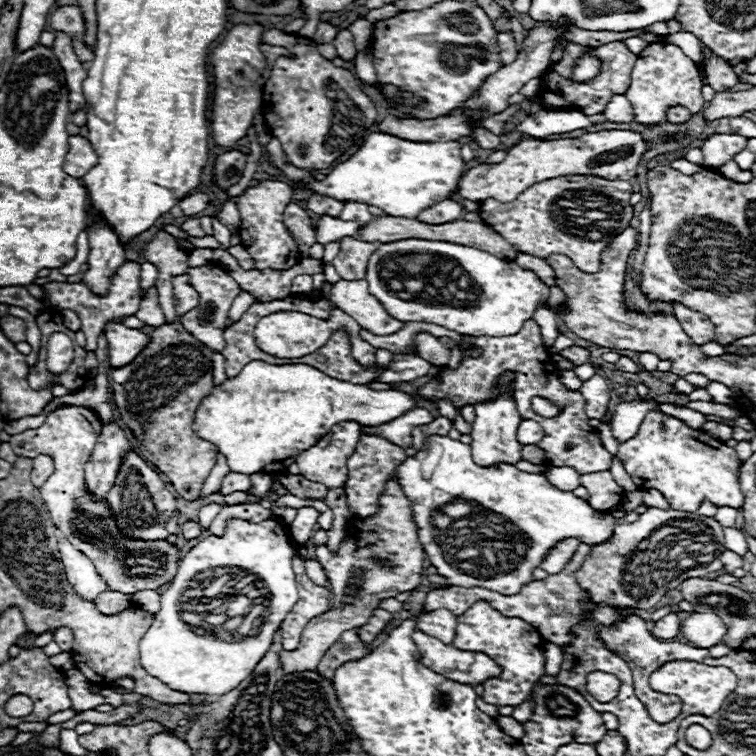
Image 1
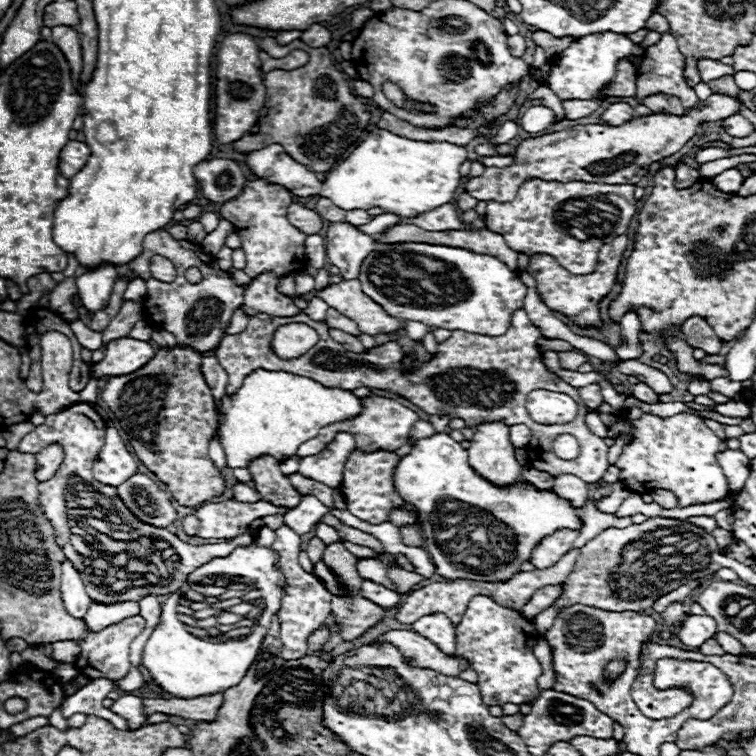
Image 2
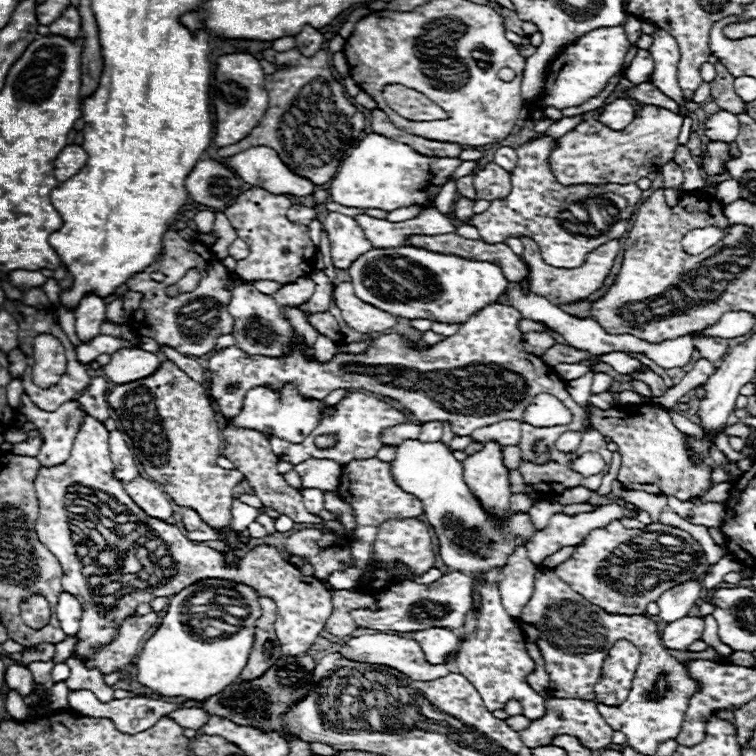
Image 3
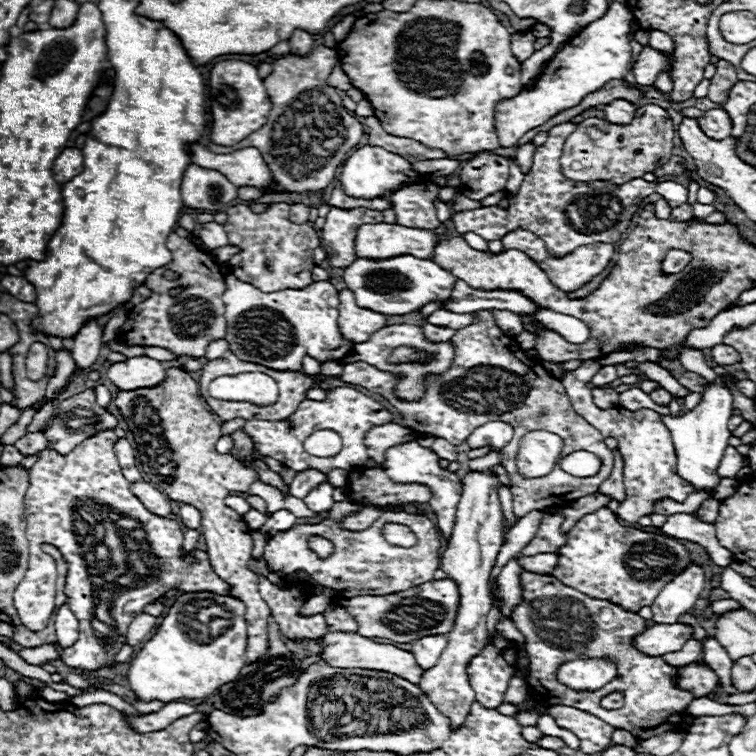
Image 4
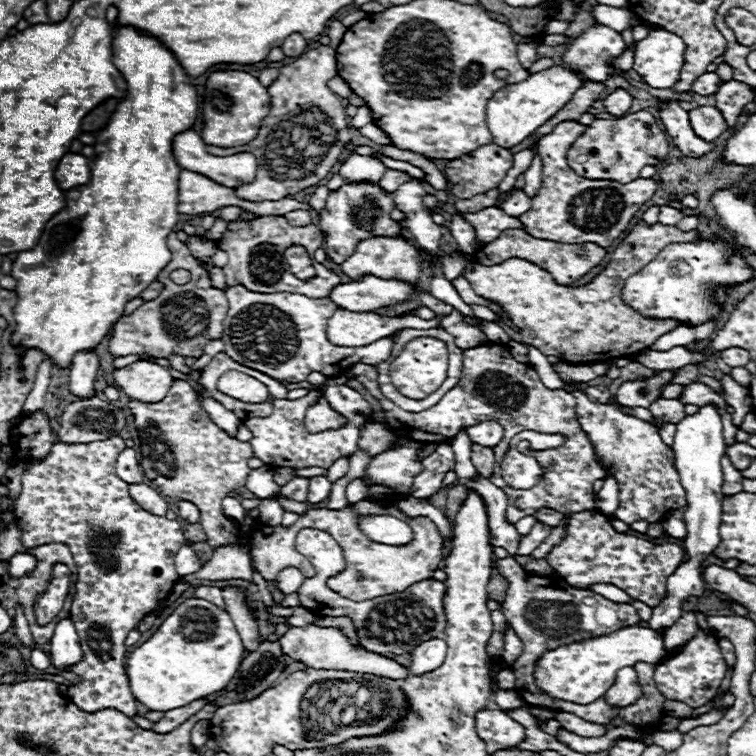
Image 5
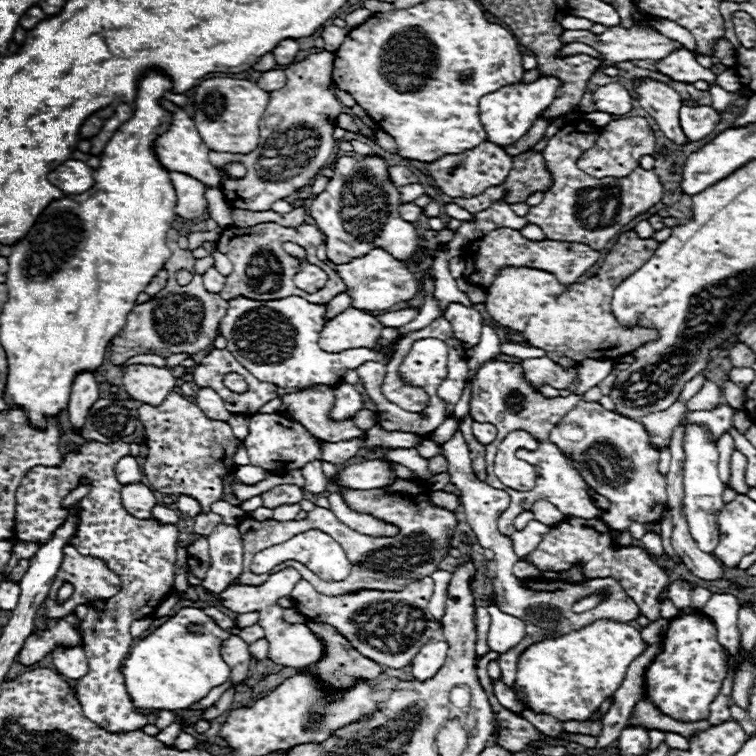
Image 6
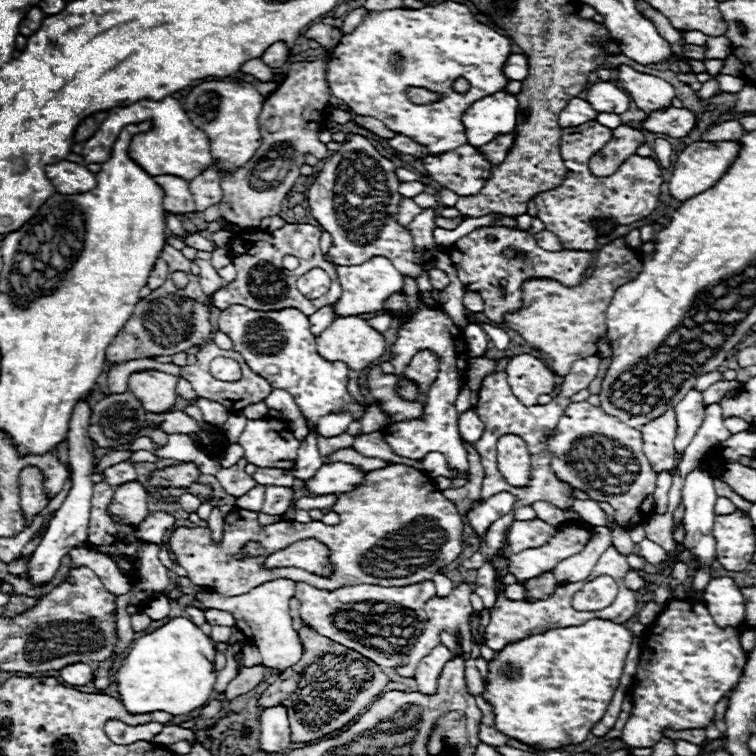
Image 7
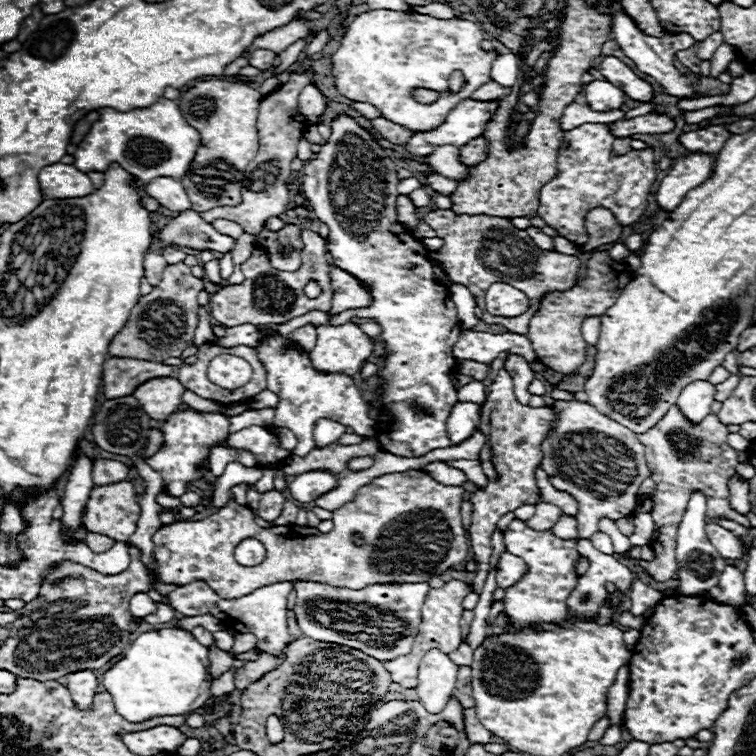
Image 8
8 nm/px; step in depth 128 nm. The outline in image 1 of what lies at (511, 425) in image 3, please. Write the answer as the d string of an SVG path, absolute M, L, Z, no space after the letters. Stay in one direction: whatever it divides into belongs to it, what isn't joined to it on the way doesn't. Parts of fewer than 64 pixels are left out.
M522 420L518 426L518 442L520 444L538 444L544 438L544 430L534 420Z

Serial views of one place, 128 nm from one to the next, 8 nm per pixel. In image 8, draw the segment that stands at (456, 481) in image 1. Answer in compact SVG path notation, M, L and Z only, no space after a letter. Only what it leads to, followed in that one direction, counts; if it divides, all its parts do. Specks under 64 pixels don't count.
M312 470L312 472L304 472L300 476L296 476L290 484L290 496L298 502L312 502L318 496L334 490L338 486L340 476L330 474L328 470Z

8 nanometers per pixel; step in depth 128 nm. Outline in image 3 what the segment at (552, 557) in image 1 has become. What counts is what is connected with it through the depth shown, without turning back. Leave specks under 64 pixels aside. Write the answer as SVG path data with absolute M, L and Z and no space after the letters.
M608 504L596 512L588 514L578 514L578 516L566 516L566 514L554 514L548 520L548 526L540 532L536 532L528 544L528 558L540 568L542 562L558 552L564 546L574 546L590 534L590 530L598 526L606 526L606 522L620 520L624 516L624 506L622 504Z

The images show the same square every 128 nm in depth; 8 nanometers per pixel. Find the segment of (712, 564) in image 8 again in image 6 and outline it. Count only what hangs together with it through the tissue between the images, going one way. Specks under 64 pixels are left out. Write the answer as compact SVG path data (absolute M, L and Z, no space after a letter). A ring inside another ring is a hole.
M688 422L684 426L684 512L688 530L702 552L712 552L718 546L718 510L722 510L724 484L718 478L718 446L702 424ZM697 586L692 590L692 599L698 609L701 609L706 604L711 595L712 593L709 590L700 586Z

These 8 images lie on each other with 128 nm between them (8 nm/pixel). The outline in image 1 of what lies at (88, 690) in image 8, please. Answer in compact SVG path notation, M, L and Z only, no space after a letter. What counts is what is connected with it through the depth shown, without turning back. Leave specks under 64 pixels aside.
M58 538L58 550L62 554L62 564L68 576L68 582L74 586L78 594L88 600L94 600L98 594L106 592L108 586L94 570L90 558L86 558L80 550L76 550L66 538Z

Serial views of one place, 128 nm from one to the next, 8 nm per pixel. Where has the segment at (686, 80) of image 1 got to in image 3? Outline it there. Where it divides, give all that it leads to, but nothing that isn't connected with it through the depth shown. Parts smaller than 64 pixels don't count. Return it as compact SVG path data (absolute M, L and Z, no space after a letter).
M658 30L652 34L654 42L648 48L652 58L654 58L654 70L650 76L650 84L656 86L662 94L670 96L672 100L676 100L678 104L686 104L684 94L678 86L678 60L680 60L680 52L678 52L678 44L676 40L664 32Z

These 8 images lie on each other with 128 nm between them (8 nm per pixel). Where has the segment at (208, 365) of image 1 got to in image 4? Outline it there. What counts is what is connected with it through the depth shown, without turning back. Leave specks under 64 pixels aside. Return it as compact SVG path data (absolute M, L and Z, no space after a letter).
M168 368L166 380L158 386L142 390L120 390L114 398L114 404L134 436L142 468L150 468L144 470L146 476L158 484L170 500L190 504L200 510L202 536L206 538L206 552L210 554L214 572L218 572L222 580L230 582L230 594L248 606L246 664L258 662L258 658L264 658L268 650L270 608L258 592L258 576L248 570L248 560L252 554L252 530L242 516L224 504L224 498L232 492L232 488L250 488L250 484L256 480L256 472L242 466L230 454L224 456L216 452L216 442L222 436L216 414L200 396L198 382L180 368Z

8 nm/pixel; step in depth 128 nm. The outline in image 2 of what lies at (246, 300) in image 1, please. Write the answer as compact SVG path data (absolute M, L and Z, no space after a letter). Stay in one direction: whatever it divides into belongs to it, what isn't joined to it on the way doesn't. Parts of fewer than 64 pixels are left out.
M240 306L240 308L234 310L232 320L230 320L230 326L226 328L226 332L228 332L228 334L238 334L238 332L242 332L242 330L246 328L246 322L248 322L248 318L246 318L242 306Z

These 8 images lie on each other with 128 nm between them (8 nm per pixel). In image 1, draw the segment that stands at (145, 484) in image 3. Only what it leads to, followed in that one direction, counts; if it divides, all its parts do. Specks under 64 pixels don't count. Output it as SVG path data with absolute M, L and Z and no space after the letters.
M130 450L130 454L126 454L126 458L122 460L114 488L108 492L106 500L116 520L116 526L128 538L164 540L168 536L166 522L176 510L176 498L172 496L172 492L166 490L166 484L160 480L160 476L134 450Z

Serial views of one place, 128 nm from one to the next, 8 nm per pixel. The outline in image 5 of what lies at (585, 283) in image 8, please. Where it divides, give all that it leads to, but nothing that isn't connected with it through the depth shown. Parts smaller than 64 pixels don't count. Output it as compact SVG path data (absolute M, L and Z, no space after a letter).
M640 220L612 252L606 268L590 284L580 288L556 284L546 270L522 258L508 258L506 262L494 266L478 266L472 256L462 250L452 254L466 256L462 278L470 282L476 294L502 306L504 314L518 326L524 344L536 346L544 356L556 356L570 364L582 364L582 360L604 362L636 354L652 346L660 336L682 326L672 318L644 318L638 314L638 310L626 306L622 290L624 282L642 270L642 266L650 264L662 246L668 246L670 242L698 242L700 238L702 236L696 230L682 232L676 226L666 226L660 222L648 226L644 220Z

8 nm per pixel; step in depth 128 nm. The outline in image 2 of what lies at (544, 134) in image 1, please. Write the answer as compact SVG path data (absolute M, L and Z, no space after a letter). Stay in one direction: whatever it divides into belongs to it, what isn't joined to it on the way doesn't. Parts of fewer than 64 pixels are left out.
M532 106L520 118L520 126L526 132L542 132L552 124L556 124L556 118L554 118L554 112L546 106Z

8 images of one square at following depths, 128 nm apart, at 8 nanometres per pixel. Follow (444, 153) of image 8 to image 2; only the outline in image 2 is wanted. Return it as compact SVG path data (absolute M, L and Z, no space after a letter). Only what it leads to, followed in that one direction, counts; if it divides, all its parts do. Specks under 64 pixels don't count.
M712 94L704 104L692 108L686 116L672 116L672 114L650 114L636 120L630 120L622 126L602 126L602 124L586 124L574 126L564 132L546 134L540 138L526 138L522 140L514 154L514 162L508 168L486 168L482 176L470 178L464 184L464 190L476 200L496 200L496 202L512 202L522 182L530 178L542 180L556 180L556 182L640 182L648 166L656 160L672 156L686 142L696 134L698 124L702 122L716 122L740 112L740 100L726 96L726 94Z

